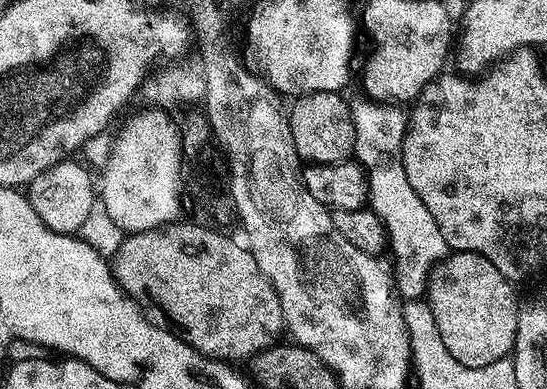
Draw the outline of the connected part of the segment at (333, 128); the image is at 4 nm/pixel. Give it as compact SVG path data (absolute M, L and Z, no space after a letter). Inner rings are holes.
M342 92L330 93L304 93L296 96L289 108L289 120L293 131L293 143L297 147L297 155L307 163L316 165L336 165L339 161L348 160L355 152L355 128L353 127L353 115L351 105L346 101Z

